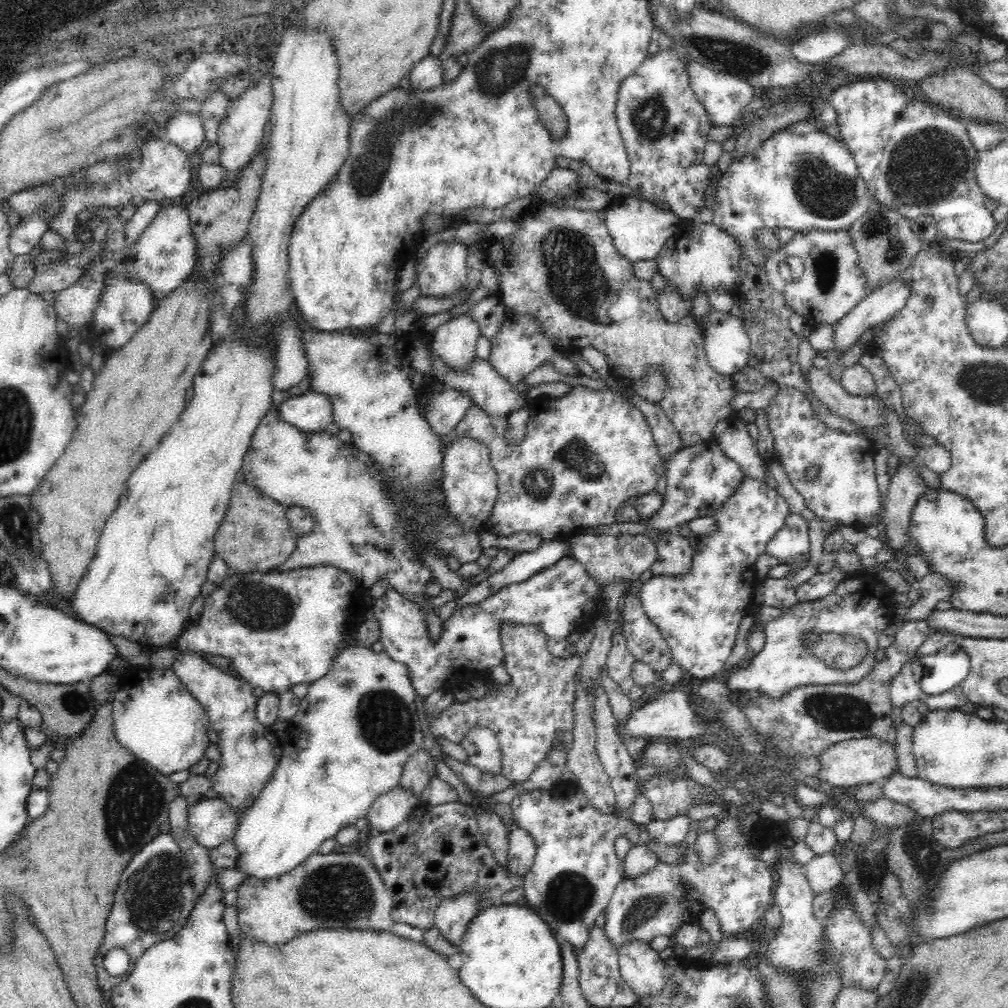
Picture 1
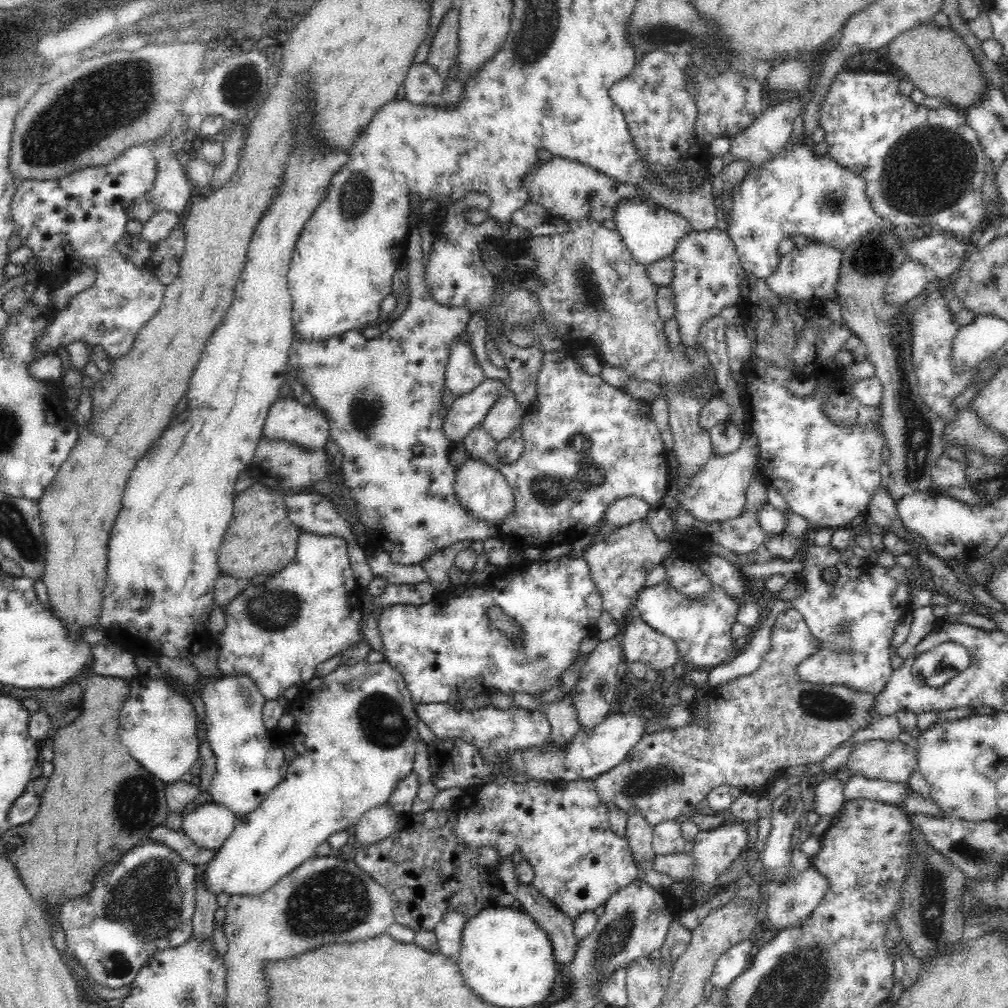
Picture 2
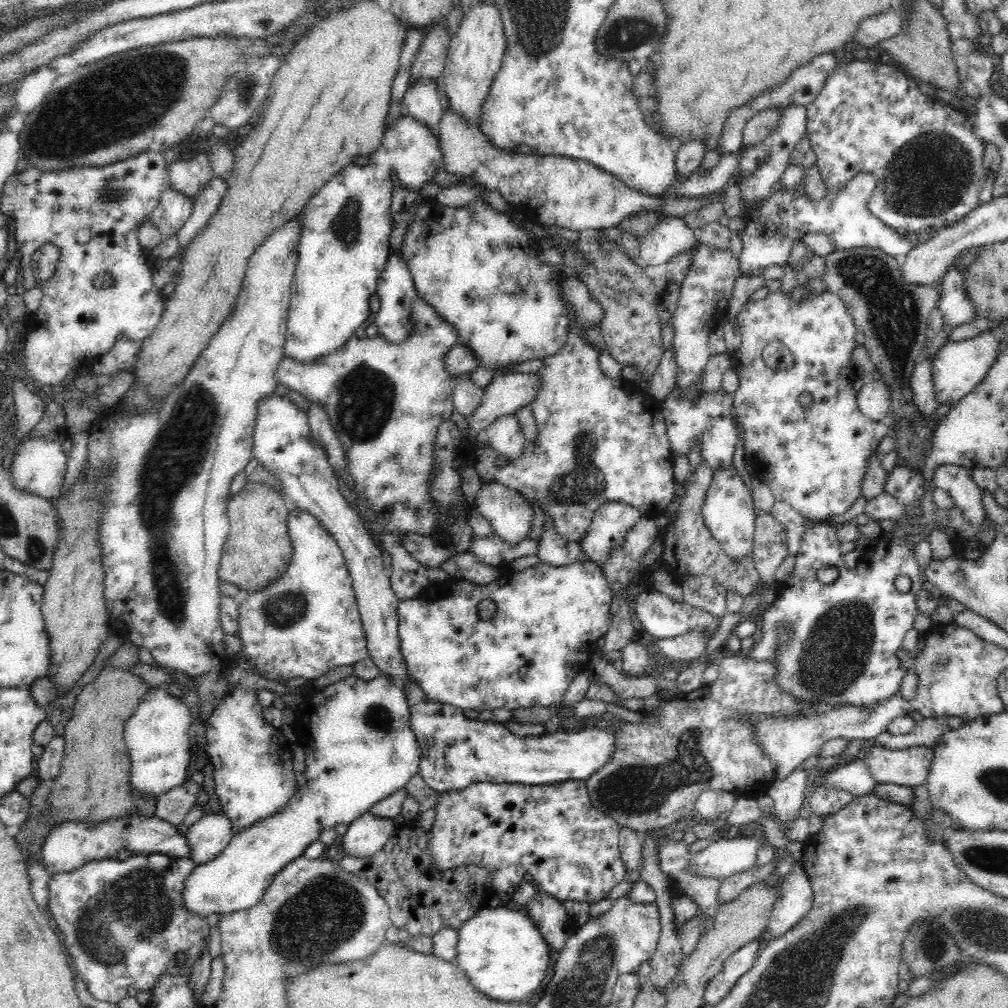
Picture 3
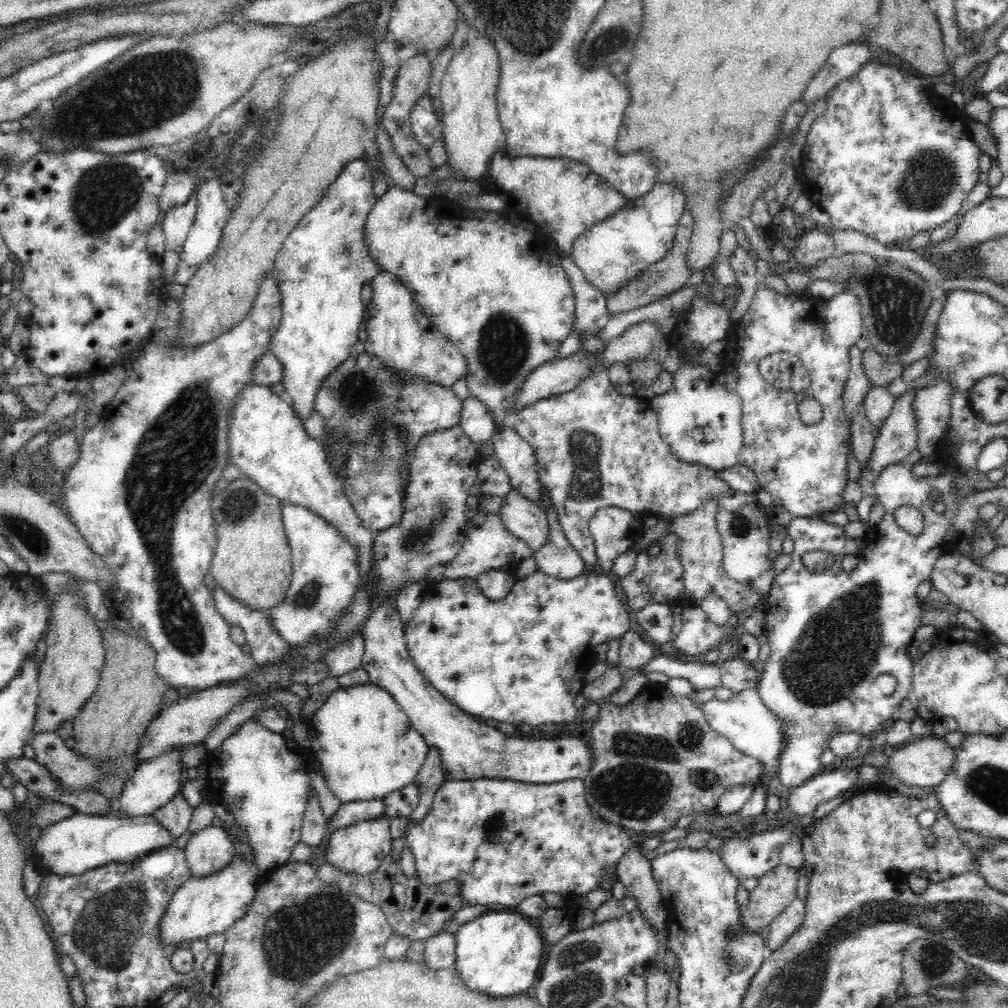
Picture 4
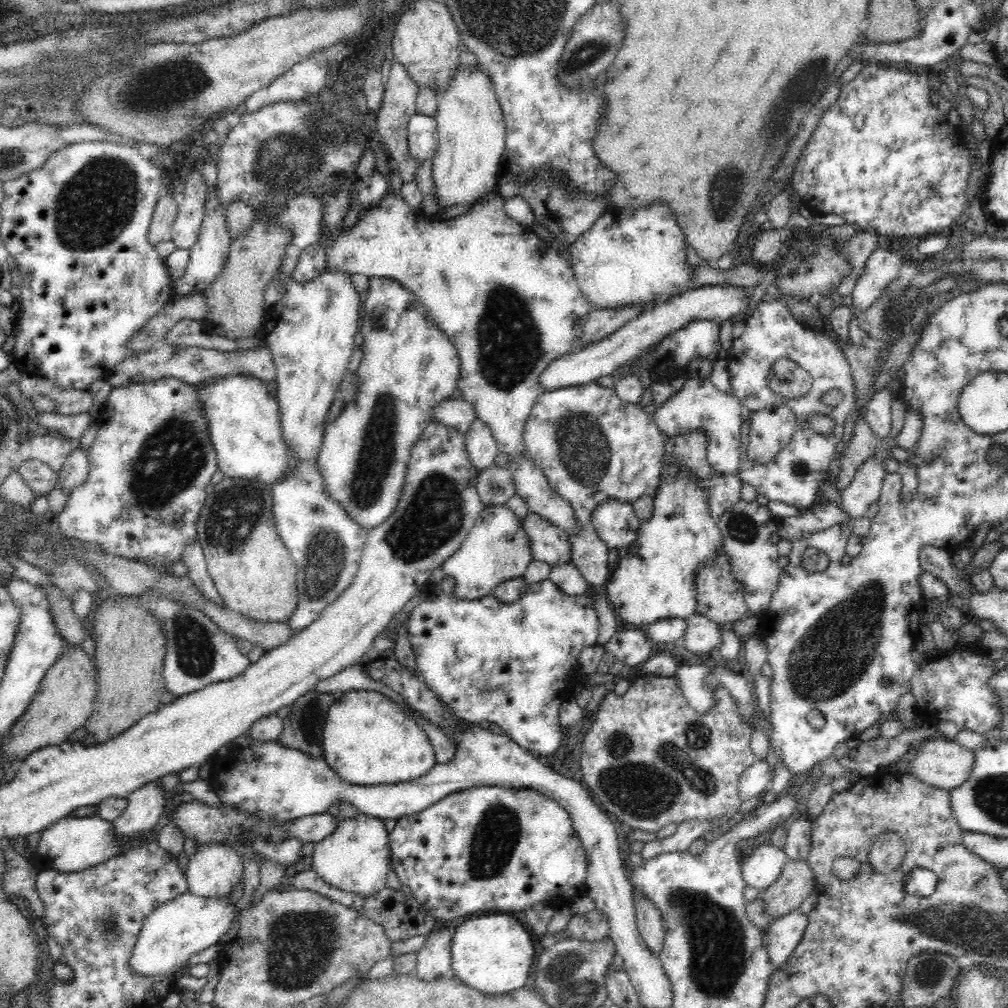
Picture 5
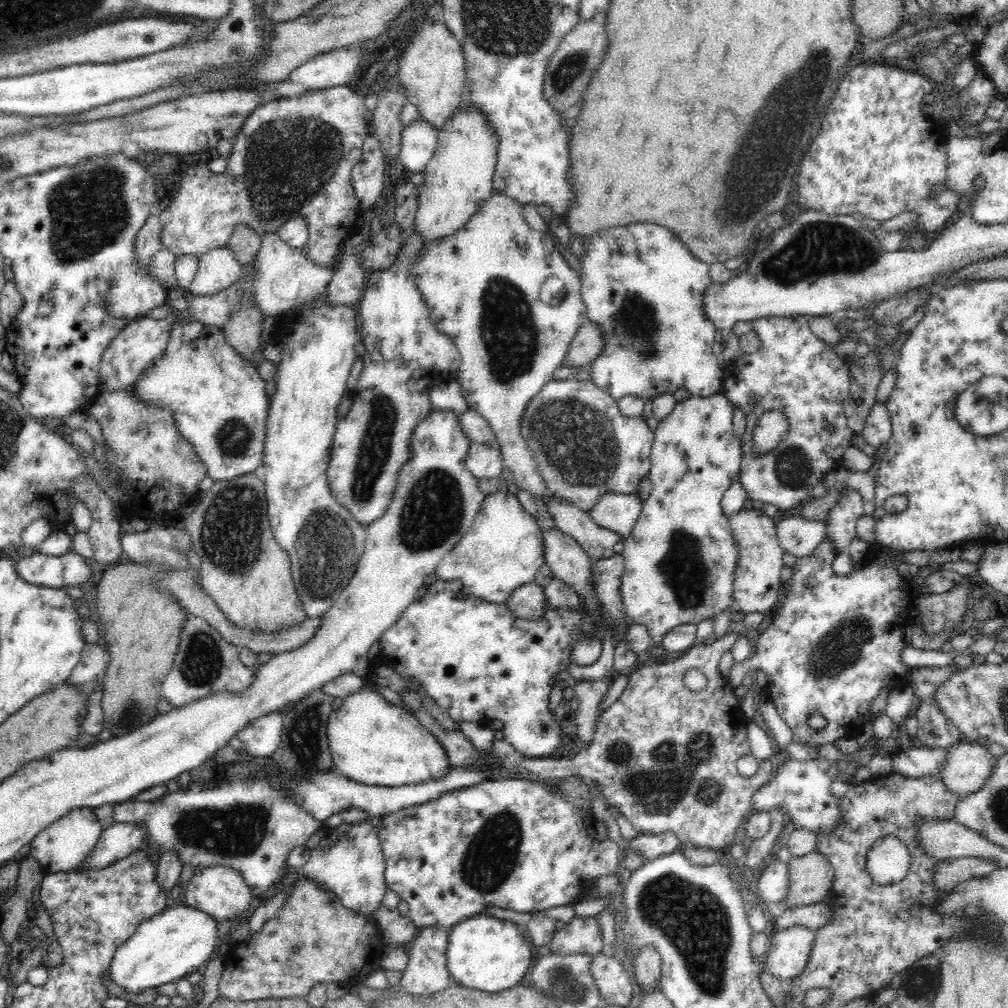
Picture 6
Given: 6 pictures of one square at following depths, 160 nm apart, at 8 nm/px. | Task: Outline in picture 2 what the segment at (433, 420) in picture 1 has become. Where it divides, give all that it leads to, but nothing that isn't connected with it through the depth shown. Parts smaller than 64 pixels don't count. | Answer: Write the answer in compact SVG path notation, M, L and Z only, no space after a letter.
M485 378L472 392L457 397L443 421L443 431L450 443L464 443L470 431L482 426L492 405L507 389L503 380Z

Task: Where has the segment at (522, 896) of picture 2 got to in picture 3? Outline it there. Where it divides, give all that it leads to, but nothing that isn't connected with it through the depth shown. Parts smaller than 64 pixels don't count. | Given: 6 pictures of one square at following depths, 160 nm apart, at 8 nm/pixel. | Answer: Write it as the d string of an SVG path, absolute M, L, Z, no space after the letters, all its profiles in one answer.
M536 893L527 904L528 917L552 948L560 950L575 925L562 903L546 893Z

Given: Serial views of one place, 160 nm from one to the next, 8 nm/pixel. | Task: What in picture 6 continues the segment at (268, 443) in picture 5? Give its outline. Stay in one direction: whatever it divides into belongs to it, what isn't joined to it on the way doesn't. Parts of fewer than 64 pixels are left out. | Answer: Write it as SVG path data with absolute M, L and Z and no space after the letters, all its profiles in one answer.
M168 305L170 310L170 334L168 338L168 342L166 342L166 346L164 346L164 350L160 354L160 358L154 358L144 371L142 375L132 384L132 390L130 390L130 395L134 397L134 399L140 399L140 401L144 401L146 405L150 405L150 407L160 407L160 409L166 409L166 411L170 411L170 415L174 417L174 427L178 429L178 433L183 437L183 440L192 445L192 449L194 449L194 453L196 453L196 457L204 463L204 467L206 467L206 476L212 478L214 483L223 481L223 480L232 480L236 478L236 476L248 474L248 472L252 472L252 470L256 469L256 466L262 465L262 458L264 458L264 442L265 442L265 433L266 430L266 418L267 418L267 410L269 407L269 399L266 397L266 390L264 389L265 380L261 379L258 375L258 371L256 368L250 366L248 361L240 358L238 353L234 352L234 349L230 347L230 345L226 342L222 327L218 326L208 326L207 324L202 324L198 322L191 316L191 310L188 308L187 312L189 314L189 320L183 322L178 318L177 314L174 313L173 308Z

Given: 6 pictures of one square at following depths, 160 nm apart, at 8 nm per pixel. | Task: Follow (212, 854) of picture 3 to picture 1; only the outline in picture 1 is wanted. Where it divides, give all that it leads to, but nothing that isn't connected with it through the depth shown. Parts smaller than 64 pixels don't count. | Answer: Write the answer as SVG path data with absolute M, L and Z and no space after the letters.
M207 795L188 808L189 831L207 849L230 840L238 819L237 812L214 795Z

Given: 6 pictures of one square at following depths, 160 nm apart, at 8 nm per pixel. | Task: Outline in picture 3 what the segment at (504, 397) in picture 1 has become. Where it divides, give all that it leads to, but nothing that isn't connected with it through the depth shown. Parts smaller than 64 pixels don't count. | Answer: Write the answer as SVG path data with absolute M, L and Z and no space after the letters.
M516 415L498 417L482 434L486 437L489 447L505 459L506 463L517 461L527 444Z

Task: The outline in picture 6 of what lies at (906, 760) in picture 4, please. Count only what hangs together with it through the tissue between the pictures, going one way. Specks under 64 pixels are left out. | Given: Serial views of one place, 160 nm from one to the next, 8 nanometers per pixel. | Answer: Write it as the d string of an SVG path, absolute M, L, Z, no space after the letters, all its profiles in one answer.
M978 742L947 748L947 759L938 775L950 792L972 794L990 782L997 757Z

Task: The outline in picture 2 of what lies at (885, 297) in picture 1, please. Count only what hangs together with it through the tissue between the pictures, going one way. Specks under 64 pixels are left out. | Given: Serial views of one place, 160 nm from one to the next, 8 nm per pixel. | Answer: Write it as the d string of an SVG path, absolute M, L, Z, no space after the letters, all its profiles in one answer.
M904 260L895 270L885 288L886 301L890 305L902 306L921 292L926 292L932 274L921 261Z

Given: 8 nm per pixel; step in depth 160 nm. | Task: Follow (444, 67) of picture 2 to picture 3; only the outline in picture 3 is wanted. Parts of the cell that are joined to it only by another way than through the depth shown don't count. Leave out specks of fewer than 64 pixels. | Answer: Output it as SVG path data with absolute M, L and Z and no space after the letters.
M444 25L426 34L426 39L410 64L408 88L419 80L435 81L441 77L450 41Z

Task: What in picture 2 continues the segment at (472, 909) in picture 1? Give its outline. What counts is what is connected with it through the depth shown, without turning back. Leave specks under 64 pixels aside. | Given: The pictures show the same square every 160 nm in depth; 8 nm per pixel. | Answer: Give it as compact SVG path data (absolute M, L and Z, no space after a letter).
M448 912L433 930L438 943L438 952L457 960L461 949L461 934L467 920L458 912Z

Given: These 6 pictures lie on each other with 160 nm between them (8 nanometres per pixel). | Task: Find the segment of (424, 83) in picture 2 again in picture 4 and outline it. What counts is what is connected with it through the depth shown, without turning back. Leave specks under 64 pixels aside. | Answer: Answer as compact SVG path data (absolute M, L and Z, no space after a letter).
M428 94L420 97L411 110L411 131L414 138L424 149L430 150L433 144L440 139L440 120L434 113L434 107Z

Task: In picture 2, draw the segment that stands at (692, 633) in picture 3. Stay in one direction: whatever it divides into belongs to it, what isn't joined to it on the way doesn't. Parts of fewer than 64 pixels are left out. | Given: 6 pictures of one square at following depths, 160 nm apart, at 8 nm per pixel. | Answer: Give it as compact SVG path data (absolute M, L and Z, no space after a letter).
M635 612L629 616L620 641L628 663L641 661L656 672L674 667L680 658L676 642L654 631Z

